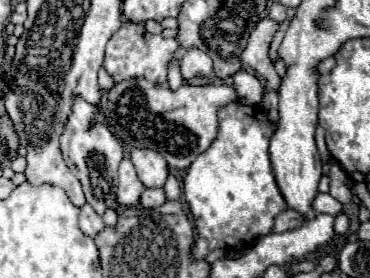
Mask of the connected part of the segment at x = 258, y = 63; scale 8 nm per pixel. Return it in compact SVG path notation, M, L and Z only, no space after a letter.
M262 19L250 33L248 45L242 53L244 69L248 73L256 75L264 83L266 89L274 89L274 91L278 91L278 87L280 87L280 75L274 69L268 49L270 49L270 43L272 43L276 31L278 31L278 23L274 19Z

